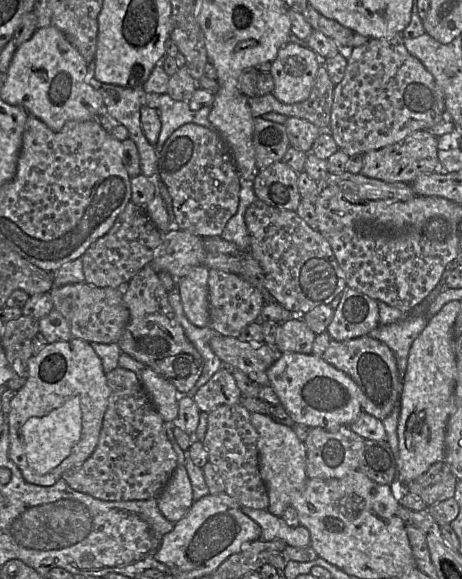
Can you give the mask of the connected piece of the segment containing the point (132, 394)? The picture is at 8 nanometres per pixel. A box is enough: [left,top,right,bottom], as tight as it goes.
[62,367,177,501]

